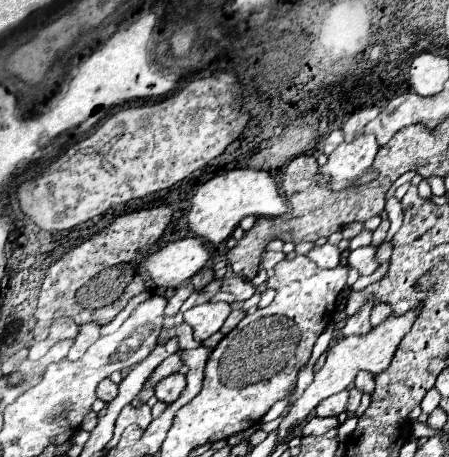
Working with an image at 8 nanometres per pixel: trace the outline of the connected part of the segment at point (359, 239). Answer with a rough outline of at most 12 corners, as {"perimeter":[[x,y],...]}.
{"perimeter":[[362,230],[350,240],[348,250],[368,246],[372,232]]}

